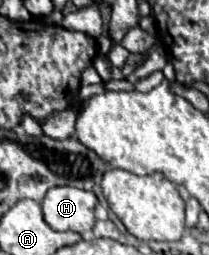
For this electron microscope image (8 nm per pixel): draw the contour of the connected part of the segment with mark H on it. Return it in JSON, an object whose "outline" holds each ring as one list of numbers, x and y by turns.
{"outline":[[72,186,50,188,42,202,44,220,52,230,70,230,78,234,92,230,94,206,96,196,92,192]]}

